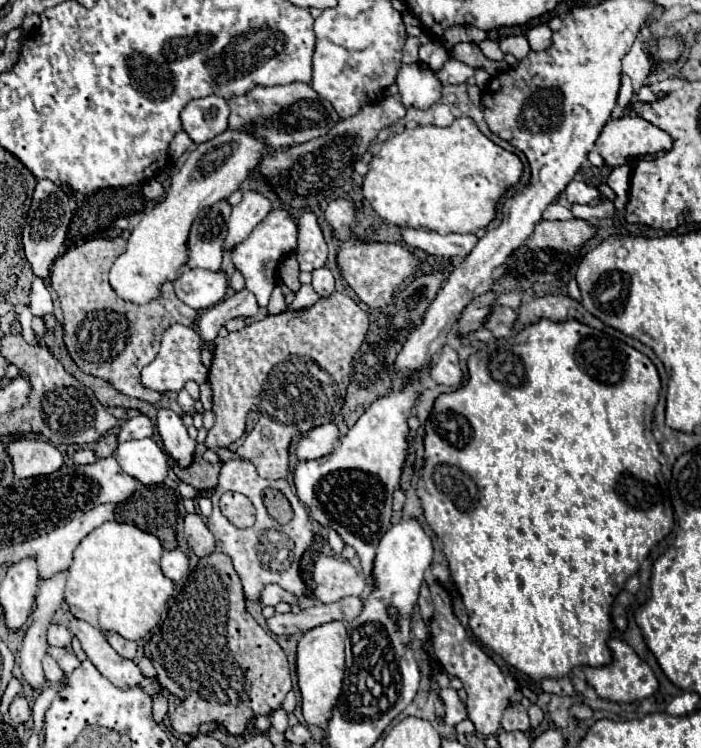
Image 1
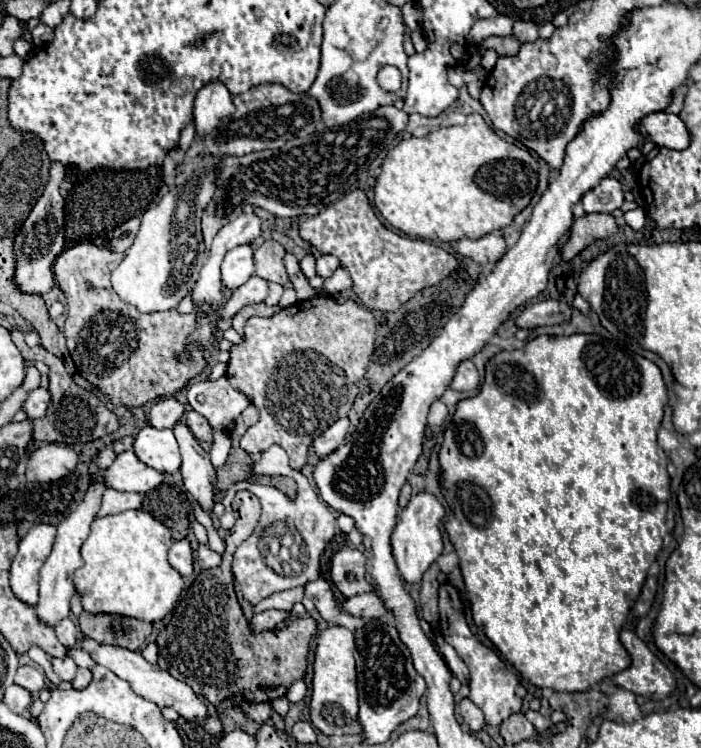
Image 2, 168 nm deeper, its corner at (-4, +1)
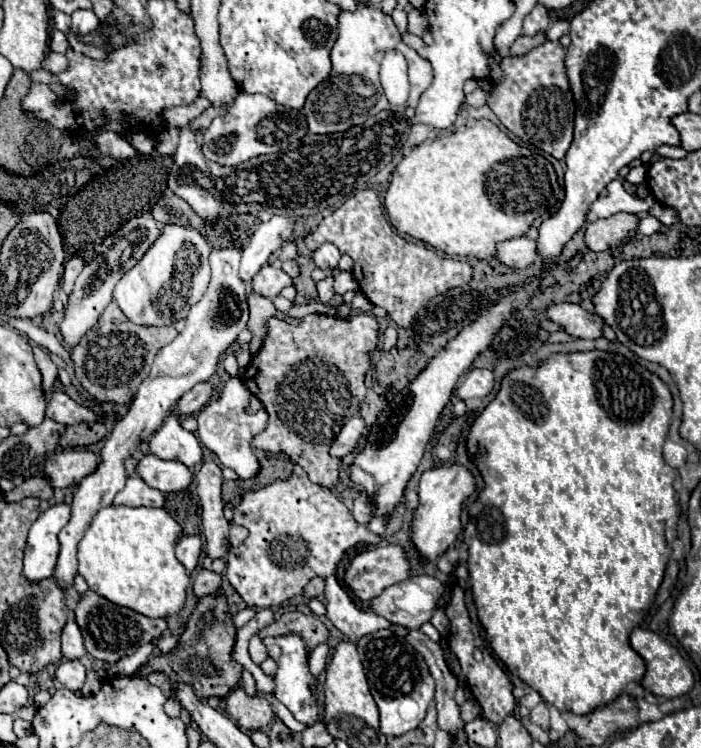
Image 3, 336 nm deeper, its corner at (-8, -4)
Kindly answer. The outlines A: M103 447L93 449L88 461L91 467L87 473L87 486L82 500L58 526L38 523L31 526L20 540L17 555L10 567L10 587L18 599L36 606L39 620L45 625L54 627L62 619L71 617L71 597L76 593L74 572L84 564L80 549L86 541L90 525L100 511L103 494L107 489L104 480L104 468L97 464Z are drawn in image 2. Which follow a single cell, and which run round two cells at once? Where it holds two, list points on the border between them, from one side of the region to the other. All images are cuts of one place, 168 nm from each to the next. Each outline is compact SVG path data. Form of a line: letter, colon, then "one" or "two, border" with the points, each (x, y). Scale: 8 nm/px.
A: two, border (58, 526), (52, 547), (39, 569), (39, 596), (36, 605)

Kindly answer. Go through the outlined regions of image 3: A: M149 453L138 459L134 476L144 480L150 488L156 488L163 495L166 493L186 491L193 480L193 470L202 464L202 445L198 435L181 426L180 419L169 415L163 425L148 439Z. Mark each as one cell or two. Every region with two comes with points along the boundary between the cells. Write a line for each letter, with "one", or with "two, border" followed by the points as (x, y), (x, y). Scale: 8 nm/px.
A: two, border (149, 453), (165, 460), (177, 459), (192, 470)

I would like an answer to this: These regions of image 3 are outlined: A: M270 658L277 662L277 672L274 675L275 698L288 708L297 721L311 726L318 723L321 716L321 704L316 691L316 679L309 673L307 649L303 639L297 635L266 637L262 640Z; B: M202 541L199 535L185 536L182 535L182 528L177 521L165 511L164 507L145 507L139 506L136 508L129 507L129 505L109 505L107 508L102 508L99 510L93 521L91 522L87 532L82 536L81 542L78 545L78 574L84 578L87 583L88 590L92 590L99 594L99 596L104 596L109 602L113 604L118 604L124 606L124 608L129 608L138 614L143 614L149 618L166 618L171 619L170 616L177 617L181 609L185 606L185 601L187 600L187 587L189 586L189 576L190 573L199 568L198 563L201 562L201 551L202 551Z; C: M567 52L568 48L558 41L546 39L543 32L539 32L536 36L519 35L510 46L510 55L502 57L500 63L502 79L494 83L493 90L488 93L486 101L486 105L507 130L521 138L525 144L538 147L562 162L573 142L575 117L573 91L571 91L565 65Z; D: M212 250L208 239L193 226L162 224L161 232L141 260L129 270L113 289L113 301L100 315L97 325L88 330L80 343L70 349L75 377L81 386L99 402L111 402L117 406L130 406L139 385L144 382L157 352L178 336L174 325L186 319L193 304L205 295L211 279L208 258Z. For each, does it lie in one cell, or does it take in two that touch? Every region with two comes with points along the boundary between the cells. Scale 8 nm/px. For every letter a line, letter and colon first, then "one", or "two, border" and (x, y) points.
A: one
B: two, border (182, 535), (174, 547), (174, 555), (189, 573)
C: two, border (545, 38), (522, 55), (510, 55)
D: two, border (113, 300), (135, 323), (150, 326), (174, 324)

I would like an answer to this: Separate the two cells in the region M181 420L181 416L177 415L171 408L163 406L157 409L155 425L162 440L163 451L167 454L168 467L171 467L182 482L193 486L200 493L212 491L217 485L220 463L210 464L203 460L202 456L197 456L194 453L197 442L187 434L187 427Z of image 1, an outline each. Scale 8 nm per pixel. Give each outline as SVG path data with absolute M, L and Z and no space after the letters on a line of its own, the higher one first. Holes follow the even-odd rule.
M163 406L157 409L155 425L162 440L163 451L179 462L181 467L191 464L197 446L196 440L187 434L187 427L173 409Z
M194 453L193 461L185 467L181 467L179 462L170 455L167 455L167 461L168 467L171 467L182 482L204 493L212 491L217 485L220 463L210 464L201 457Z

